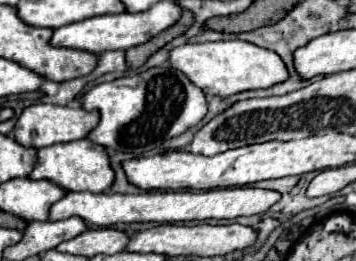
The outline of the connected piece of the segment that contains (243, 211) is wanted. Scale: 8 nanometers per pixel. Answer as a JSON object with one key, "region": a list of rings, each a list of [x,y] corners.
{"region":[[[224,188],[206,192],[142,192],[142,194],[92,194],[92,192],[68,192],[50,208],[50,220],[64,220],[70,216],[82,218],[90,226],[108,228],[120,222],[190,222],[190,220],[234,220],[238,216],[254,216],[266,212],[280,200],[274,190],[260,188]]]}

